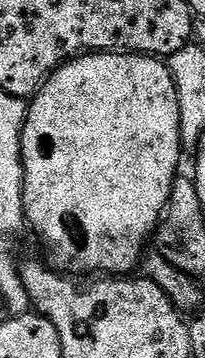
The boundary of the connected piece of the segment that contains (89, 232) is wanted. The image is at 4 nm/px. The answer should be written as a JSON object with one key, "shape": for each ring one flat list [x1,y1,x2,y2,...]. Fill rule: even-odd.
{"shape":[[92,52,90,54,80,54,76,56,74,60,69,60,66,64,61,65,60,68,56,68,55,71,47,77,47,81,43,83,43,87,40,88,34,96,30,97,25,126,21,134,21,154,23,155,23,214,26,223,30,225,30,227,32,224,32,226,35,227,36,234,43,239,43,244,47,247,48,254,51,255,52,261,50,260,50,263,64,274,79,274,75,272,95,272,91,274,134,273,131,271,133,271,134,268,138,269,141,261,144,259,145,249,143,250,143,247,149,244,155,229,159,227,159,221,163,211,167,209,169,194,173,190,175,181,181,172,181,169,179,169,179,155,183,156,184,152,181,138,181,114,178,112,177,90,175,89,168,65,164,63,162,59,153,56,144,56,142,54,128,54,126,52]]}

